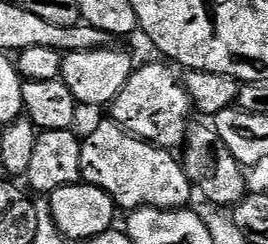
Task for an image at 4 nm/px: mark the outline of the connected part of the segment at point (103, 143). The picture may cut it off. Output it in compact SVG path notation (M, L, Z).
M105 120L90 135L85 135L80 166L82 181L112 196L115 207L123 211L151 206L157 210L181 210L189 207L192 187L181 161L171 151L162 150L151 142L133 138L117 122Z

